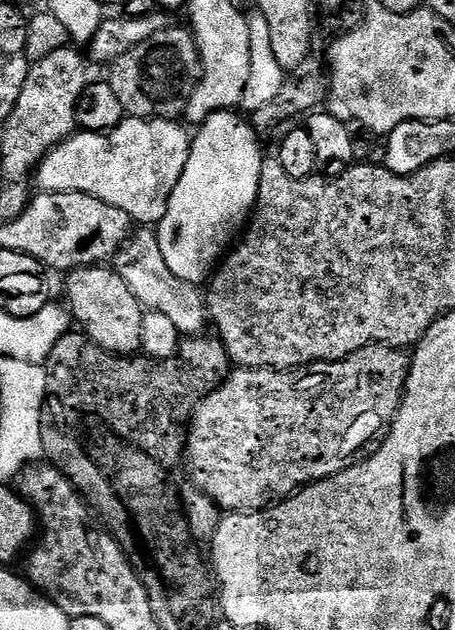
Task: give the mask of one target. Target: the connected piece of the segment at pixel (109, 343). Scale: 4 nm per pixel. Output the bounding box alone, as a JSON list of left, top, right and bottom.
[65,266,145,356]

